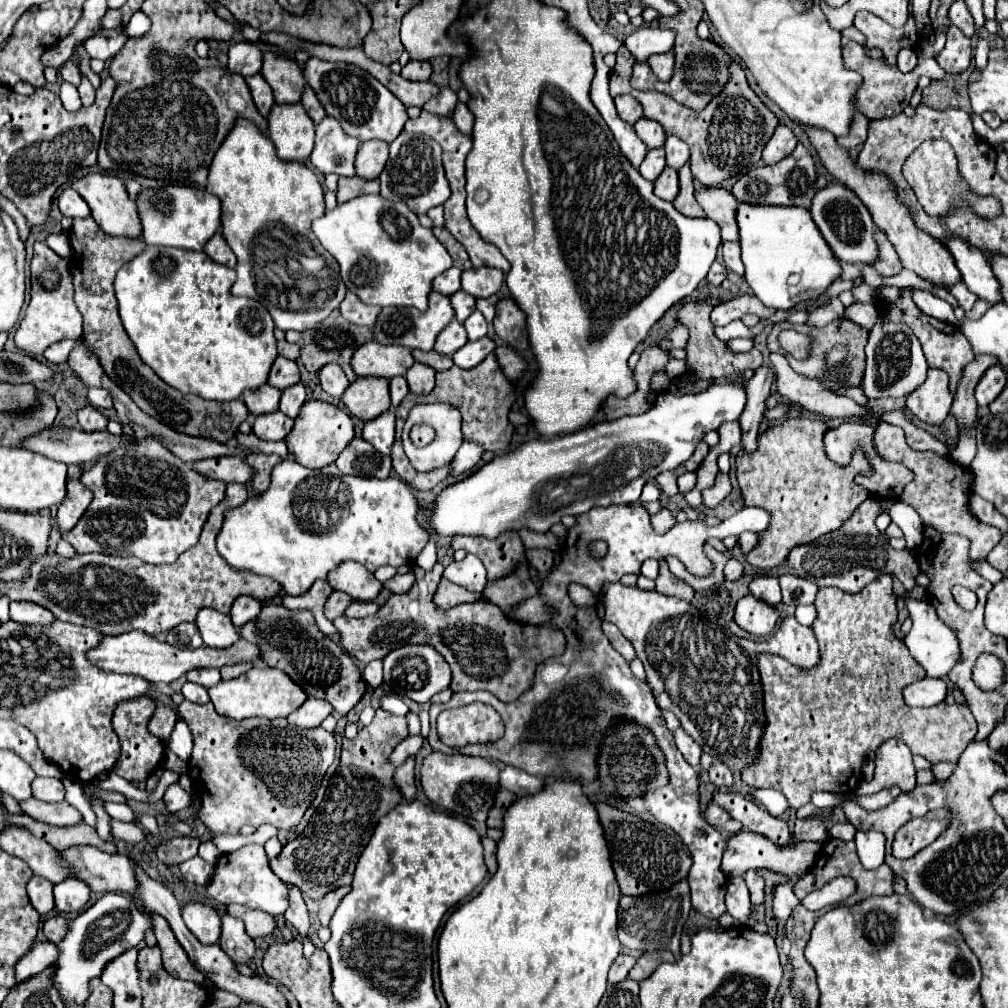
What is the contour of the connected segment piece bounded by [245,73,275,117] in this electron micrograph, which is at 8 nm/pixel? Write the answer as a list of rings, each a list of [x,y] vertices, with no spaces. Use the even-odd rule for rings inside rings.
[[[257,73],[255,77],[247,77],[245,81],[247,81],[249,89],[251,89],[251,95],[253,95],[253,101],[255,101],[257,109],[259,109],[259,113],[261,113],[263,117],[267,117],[267,115],[269,115],[271,105],[275,103],[275,101],[273,101],[271,87],[267,85],[267,81],[263,79],[263,75],[261,75],[261,73]]]

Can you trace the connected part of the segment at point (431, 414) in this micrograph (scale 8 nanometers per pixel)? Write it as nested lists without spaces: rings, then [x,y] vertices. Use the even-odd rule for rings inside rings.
[[[423,403],[423,405],[415,405],[405,421],[405,429],[403,429],[403,447],[405,447],[405,455],[407,459],[411,461],[413,469],[419,471],[419,473],[427,473],[431,469],[439,469],[443,465],[449,465],[451,459],[455,457],[457,449],[461,447],[463,443],[463,433],[461,433],[461,413],[453,407],[453,405],[447,405],[447,403]],[[417,423],[425,423],[425,425],[431,425],[435,431],[437,431],[437,437],[431,445],[427,447],[415,447],[409,439],[409,429]]]

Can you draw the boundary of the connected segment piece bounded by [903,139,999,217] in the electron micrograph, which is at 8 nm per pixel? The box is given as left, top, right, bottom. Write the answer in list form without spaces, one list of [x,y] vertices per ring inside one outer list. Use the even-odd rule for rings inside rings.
[[[933,139],[933,141],[925,141],[921,143],[905,161],[903,165],[903,175],[907,179],[907,183],[911,185],[911,189],[915,191],[921,207],[929,213],[929,215],[943,215],[953,207],[953,201],[957,199],[965,199],[971,203],[971,207],[983,215],[983,217],[995,217],[999,215],[999,201],[993,197],[977,197],[969,191],[967,183],[961,179],[959,171],[957,171],[957,159],[955,153],[951,149],[951,145],[945,139]]]

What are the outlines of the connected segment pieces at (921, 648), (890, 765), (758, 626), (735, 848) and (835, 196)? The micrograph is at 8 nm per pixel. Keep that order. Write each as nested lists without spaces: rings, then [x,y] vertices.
[[[907,599],[905,601],[907,609],[909,609],[909,615],[913,619],[913,627],[911,627],[911,633],[905,637],[905,645],[907,649],[911,651],[911,655],[923,665],[923,669],[927,671],[927,677],[945,677],[953,667],[955,663],[959,661],[959,641],[955,637],[955,633],[937,617],[935,613],[935,607],[929,603],[929,601],[917,601],[917,599]]]
[[[885,741],[875,751],[875,775],[869,783],[857,787],[857,795],[871,795],[885,787],[901,787],[903,793],[915,787],[915,767],[913,755],[903,741]]]
[[[751,593],[747,597],[741,597],[735,605],[733,621],[751,635],[773,635],[779,621],[779,611],[765,601],[759,601]]]
[[[739,831],[735,835],[731,835],[727,839],[727,849],[723,853],[723,873],[727,873],[727,877],[733,877],[733,875],[743,875],[747,873],[749,869],[769,869],[769,871],[779,871],[787,877],[793,877],[795,873],[799,875],[805,875],[813,861],[815,861],[815,855],[821,847],[817,843],[799,843],[799,845],[789,845],[789,847],[777,847],[773,845],[771,841],[767,841],[765,837],[757,835],[757,833],[751,833],[751,831]]]
[[[829,183],[827,187],[817,189],[815,197],[811,199],[809,213],[839,261],[873,265],[879,259],[879,249],[875,245],[875,223],[871,219],[871,213],[863,205],[863,201],[845,185]]]

